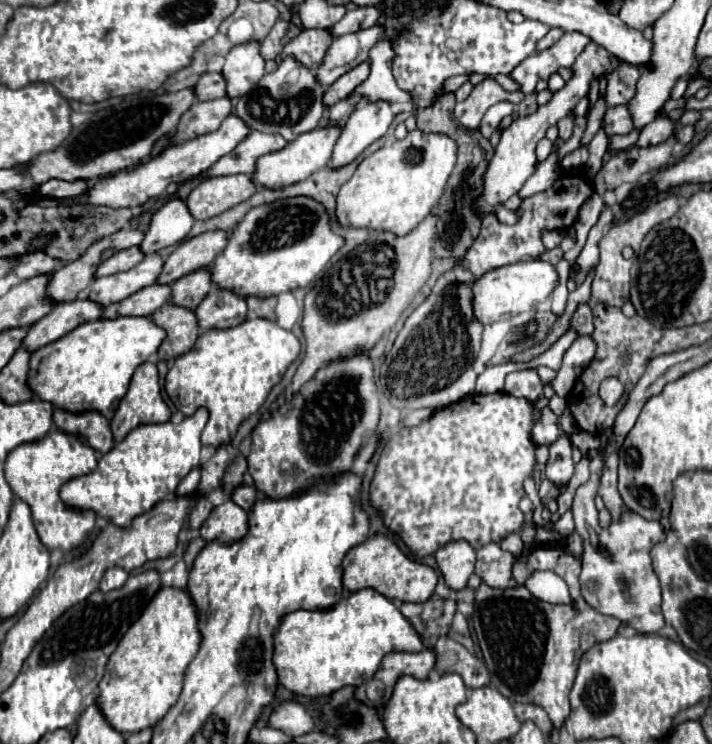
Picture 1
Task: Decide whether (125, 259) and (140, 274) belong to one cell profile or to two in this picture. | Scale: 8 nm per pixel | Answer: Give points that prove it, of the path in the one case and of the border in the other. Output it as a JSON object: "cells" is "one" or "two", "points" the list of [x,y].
{"cells":"two","points":[[95,279],[130,270],[130,268],[139,264],[145,255]]}

